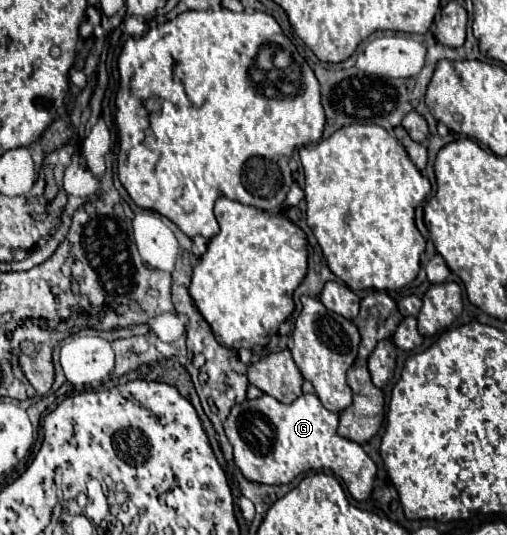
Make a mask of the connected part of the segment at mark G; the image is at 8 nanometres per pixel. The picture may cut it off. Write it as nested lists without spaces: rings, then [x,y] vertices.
[[[270,395],[246,399],[232,407],[224,423],[226,437],[234,447],[234,461],[248,481],[282,485],[306,471],[332,471],[332,475],[346,483],[348,493],[356,501],[366,501],[372,493],[376,465],[358,443],[342,439],[336,429],[338,413],[328,411],[316,395],[300,395],[290,405],[284,405]]]

